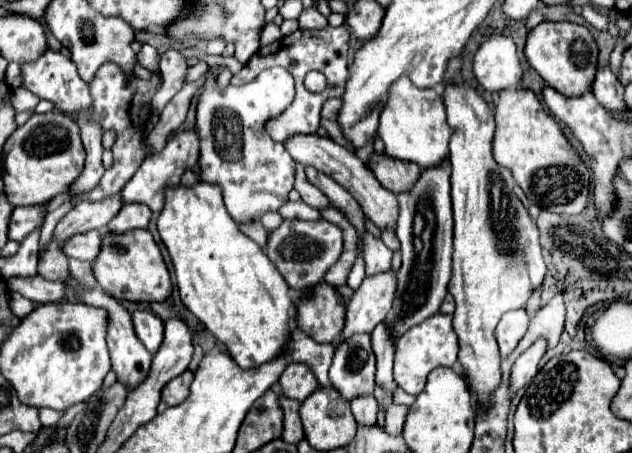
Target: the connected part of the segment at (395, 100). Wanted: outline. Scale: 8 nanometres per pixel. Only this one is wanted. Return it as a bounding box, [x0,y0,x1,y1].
[378,77,452,167]

